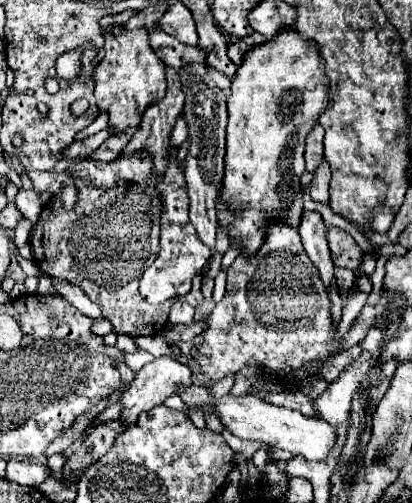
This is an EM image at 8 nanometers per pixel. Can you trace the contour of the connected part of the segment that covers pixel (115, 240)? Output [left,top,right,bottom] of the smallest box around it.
[31,179,169,335]

